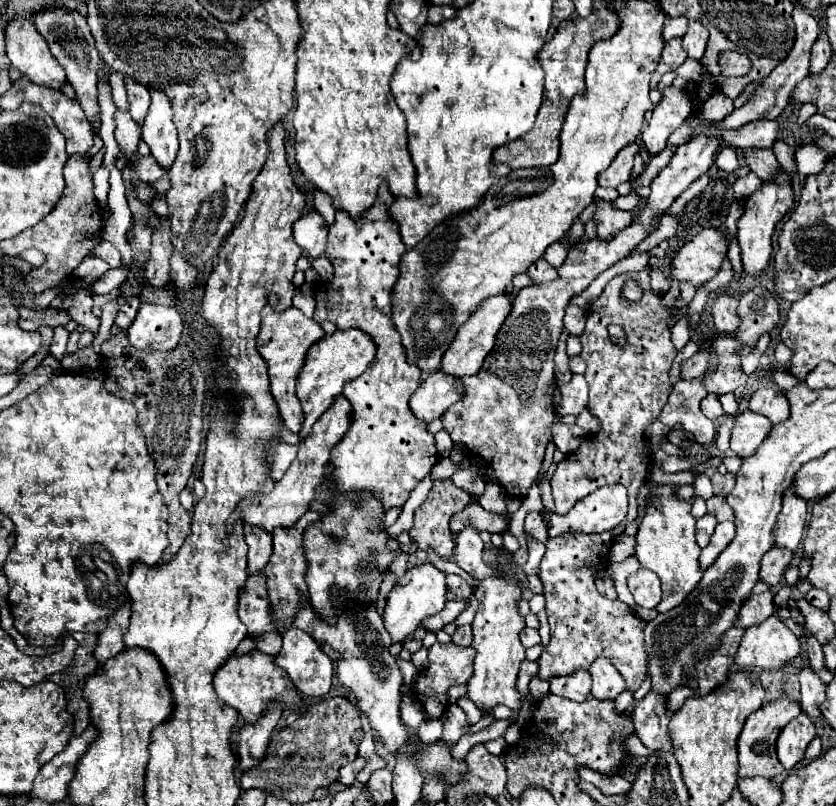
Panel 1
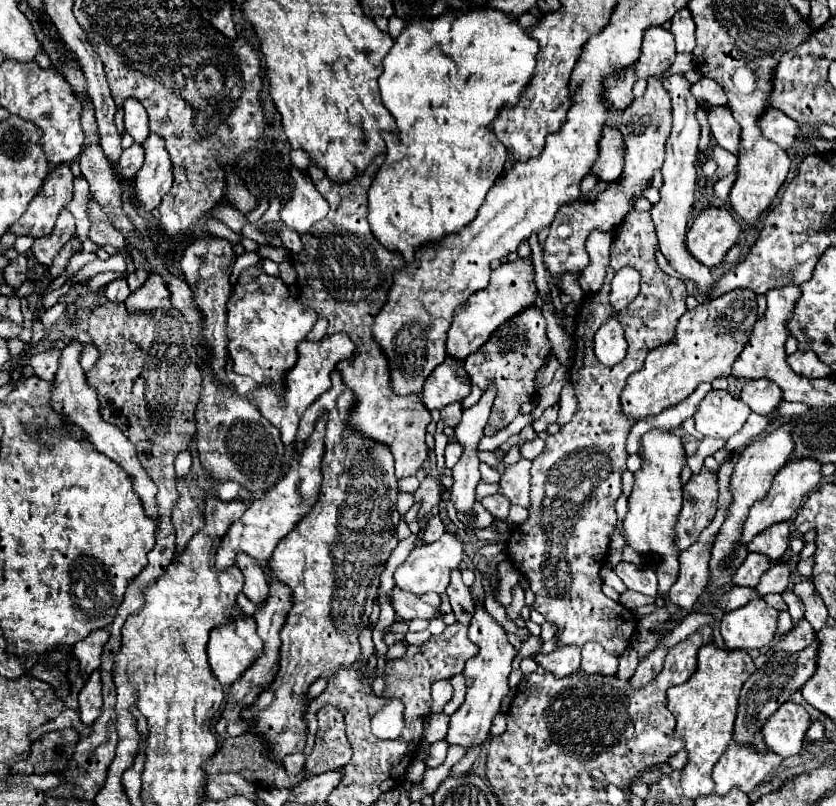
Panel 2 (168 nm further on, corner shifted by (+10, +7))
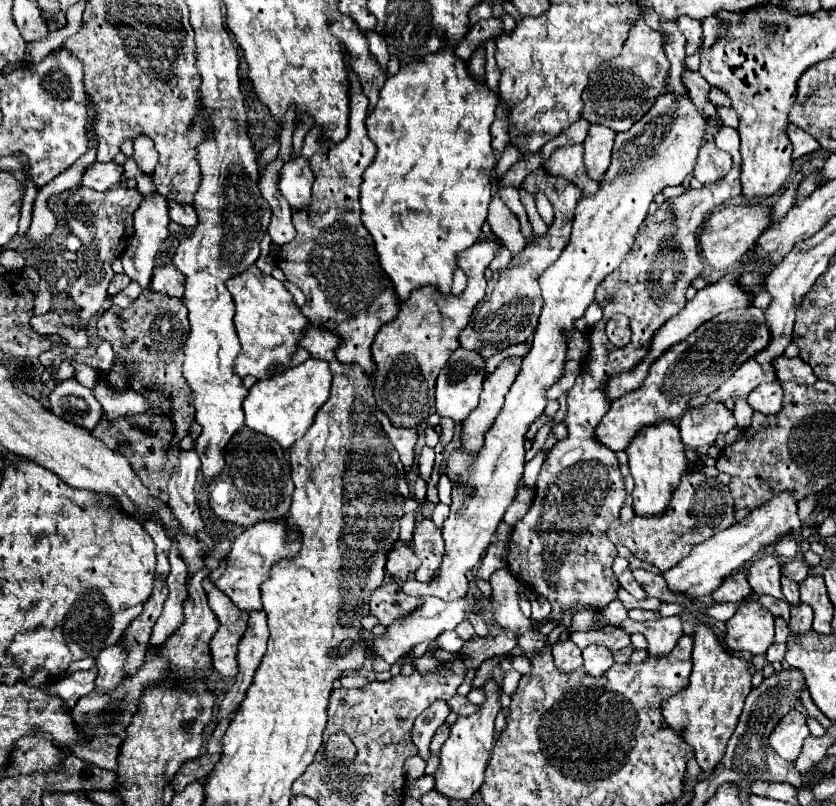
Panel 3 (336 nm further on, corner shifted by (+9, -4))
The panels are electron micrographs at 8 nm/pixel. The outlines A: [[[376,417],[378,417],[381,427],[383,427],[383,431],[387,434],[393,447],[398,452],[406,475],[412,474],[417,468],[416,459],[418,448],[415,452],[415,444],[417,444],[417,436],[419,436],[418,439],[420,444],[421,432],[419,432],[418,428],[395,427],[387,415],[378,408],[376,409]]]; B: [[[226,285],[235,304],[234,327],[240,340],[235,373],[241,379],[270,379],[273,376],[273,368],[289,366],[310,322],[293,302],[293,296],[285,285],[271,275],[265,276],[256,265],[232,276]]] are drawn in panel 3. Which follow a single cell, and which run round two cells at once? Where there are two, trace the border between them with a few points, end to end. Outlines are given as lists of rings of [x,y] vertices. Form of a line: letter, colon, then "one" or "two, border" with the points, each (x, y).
A: one
B: one

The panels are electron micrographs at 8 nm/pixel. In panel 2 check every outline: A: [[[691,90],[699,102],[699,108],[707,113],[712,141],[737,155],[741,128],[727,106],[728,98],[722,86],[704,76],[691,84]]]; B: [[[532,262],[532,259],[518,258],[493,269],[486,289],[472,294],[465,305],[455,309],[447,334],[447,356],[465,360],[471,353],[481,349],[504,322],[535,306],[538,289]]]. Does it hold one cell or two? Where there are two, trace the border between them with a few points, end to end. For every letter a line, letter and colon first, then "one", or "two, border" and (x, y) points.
A: two, border (699, 102), (705, 101), (714, 105), (726, 106)
B: one

